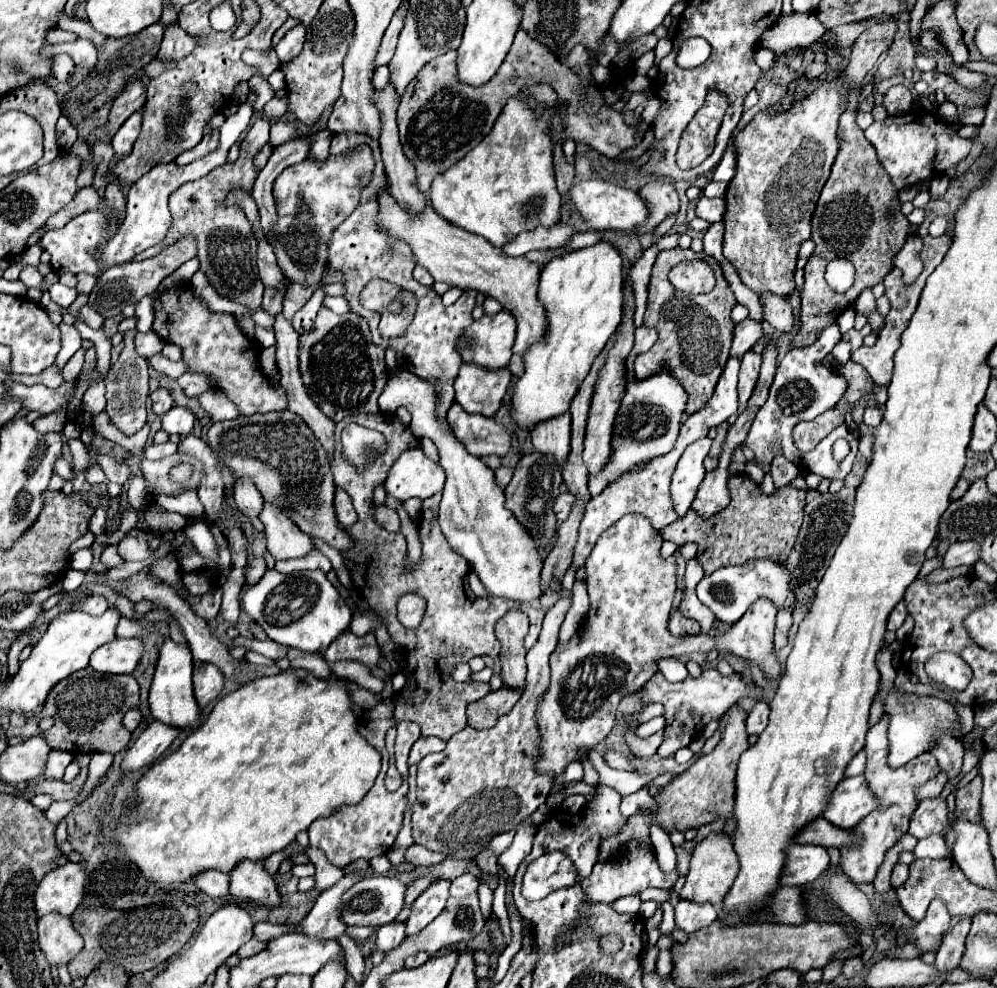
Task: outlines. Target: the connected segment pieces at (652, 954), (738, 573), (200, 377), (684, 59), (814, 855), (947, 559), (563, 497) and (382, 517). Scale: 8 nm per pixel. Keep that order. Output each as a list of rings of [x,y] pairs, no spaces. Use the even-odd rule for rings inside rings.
[[[651,946],[646,949],[641,963],[644,971],[651,972],[655,970],[658,954],[659,950],[656,946]]]
[[[769,559],[749,561],[747,565],[741,565],[741,567],[723,567],[711,575],[705,575],[697,585],[697,597],[703,605],[707,605],[715,613],[719,621],[731,623],[731,625],[739,621],[739,617],[749,609],[749,605],[757,597],[771,599],[777,609],[791,609],[795,601],[789,589],[789,569]]]
[[[185,373],[177,379],[177,383],[181,385],[181,389],[185,391],[187,397],[197,397],[215,387],[215,383],[203,373]]]
[[[691,37],[691,39],[685,39],[681,43],[677,63],[679,63],[679,67],[697,67],[697,65],[707,61],[709,53],[711,53],[711,47],[705,39]]]
[[[791,845],[787,849],[787,865],[781,877],[783,885],[813,883],[829,869],[829,853],[817,845]]]
[[[957,541],[947,549],[943,557],[943,567],[953,569],[959,565],[975,565],[975,561],[979,559],[979,549],[981,545],[977,545],[977,541]]]
[[[561,493],[561,495],[557,497],[557,501],[555,501],[555,505],[553,505],[553,511],[555,511],[559,523],[563,523],[563,521],[567,519],[567,515],[569,515],[569,511],[571,511],[571,505],[573,505],[573,495]]]
[[[375,507],[375,521],[385,527],[387,531],[399,531],[401,529],[401,521],[399,515],[389,509],[389,507]]]

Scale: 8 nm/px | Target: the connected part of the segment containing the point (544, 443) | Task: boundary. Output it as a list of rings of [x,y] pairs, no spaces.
[[[565,411],[563,415],[537,423],[529,433],[533,447],[539,453],[553,453],[557,461],[563,463],[569,453],[569,435],[571,435],[569,431],[571,431],[571,415],[569,411]]]

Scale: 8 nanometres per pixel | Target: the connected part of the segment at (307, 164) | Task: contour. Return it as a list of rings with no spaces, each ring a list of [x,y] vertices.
[[[365,145],[347,161],[341,157],[329,157],[323,163],[307,159],[285,167],[285,171],[281,171],[281,175],[275,179],[273,197],[279,219],[277,225],[273,225],[273,237],[269,243],[273,245],[277,265],[281,265],[281,271],[289,283],[303,287],[321,283],[327,267],[327,245],[331,233],[357,207],[359,191],[369,183],[373,165],[371,149]]]

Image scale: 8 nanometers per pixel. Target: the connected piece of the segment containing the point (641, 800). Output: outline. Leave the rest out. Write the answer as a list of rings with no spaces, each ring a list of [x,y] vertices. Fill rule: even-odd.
[[[641,789],[633,795],[625,795],[621,799],[621,815],[623,817],[631,817],[637,813],[637,809],[647,807],[647,789]]]

